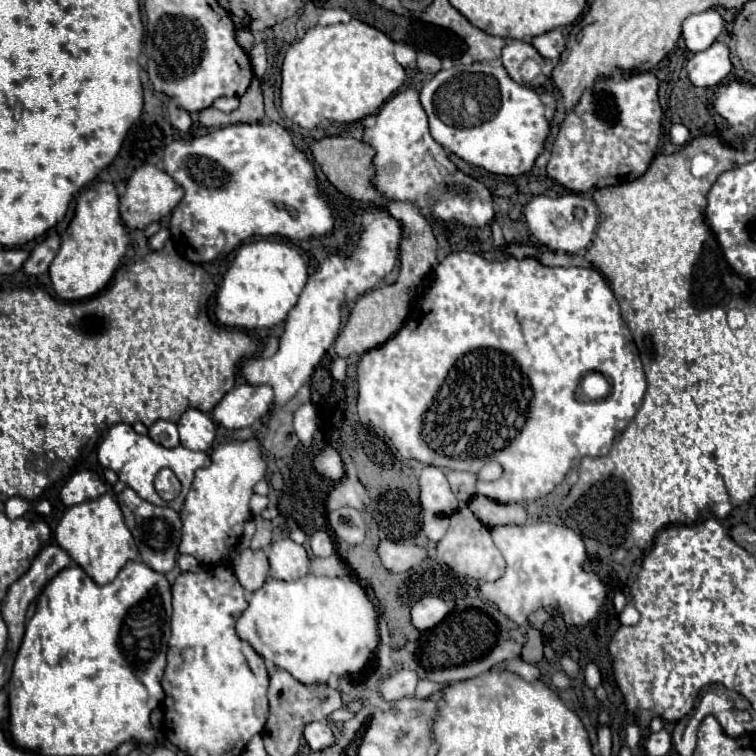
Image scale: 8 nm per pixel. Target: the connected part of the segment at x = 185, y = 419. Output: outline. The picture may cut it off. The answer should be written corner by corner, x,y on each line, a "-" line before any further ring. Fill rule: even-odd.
190,407
178,421
178,431
182,447
192,451
208,451
216,435
216,425
206,413

